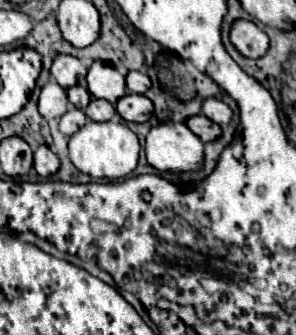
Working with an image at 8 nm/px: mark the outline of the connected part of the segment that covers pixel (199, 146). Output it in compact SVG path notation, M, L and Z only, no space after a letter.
M165 122L149 130L145 154L147 162L161 172L195 172L203 168L205 144L187 124Z

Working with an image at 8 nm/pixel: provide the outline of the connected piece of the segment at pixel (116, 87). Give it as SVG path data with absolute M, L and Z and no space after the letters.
M93 62L87 74L87 90L93 92L95 98L117 104L117 100L127 94L125 76L121 76L113 66L105 62Z

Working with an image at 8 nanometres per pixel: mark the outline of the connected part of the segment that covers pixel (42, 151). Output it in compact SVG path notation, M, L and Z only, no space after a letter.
M39 146L35 152L35 162L33 162L35 170L39 176L49 178L59 170L59 158L55 156L55 152L49 146Z

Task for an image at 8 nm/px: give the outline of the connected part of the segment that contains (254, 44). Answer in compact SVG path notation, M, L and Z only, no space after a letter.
M237 20L231 28L231 42L233 46L247 58L259 58L269 48L267 34L249 20Z

